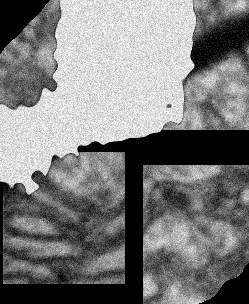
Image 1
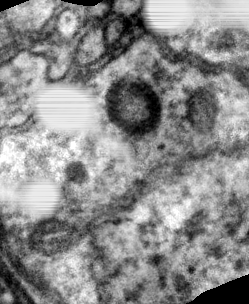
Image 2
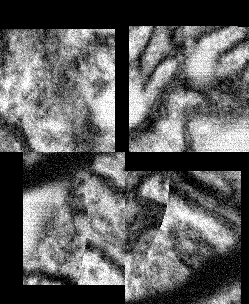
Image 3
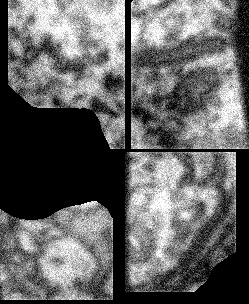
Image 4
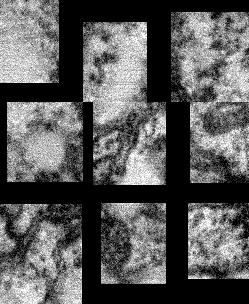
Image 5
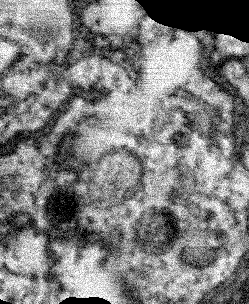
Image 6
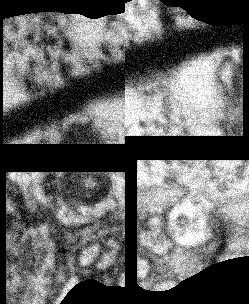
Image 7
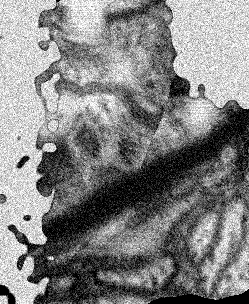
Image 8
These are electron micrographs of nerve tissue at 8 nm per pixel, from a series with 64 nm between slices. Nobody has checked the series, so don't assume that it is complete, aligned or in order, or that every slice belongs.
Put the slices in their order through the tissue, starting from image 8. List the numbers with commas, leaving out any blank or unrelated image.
8, 1, 6, 3, 7, 4, 5, 2

